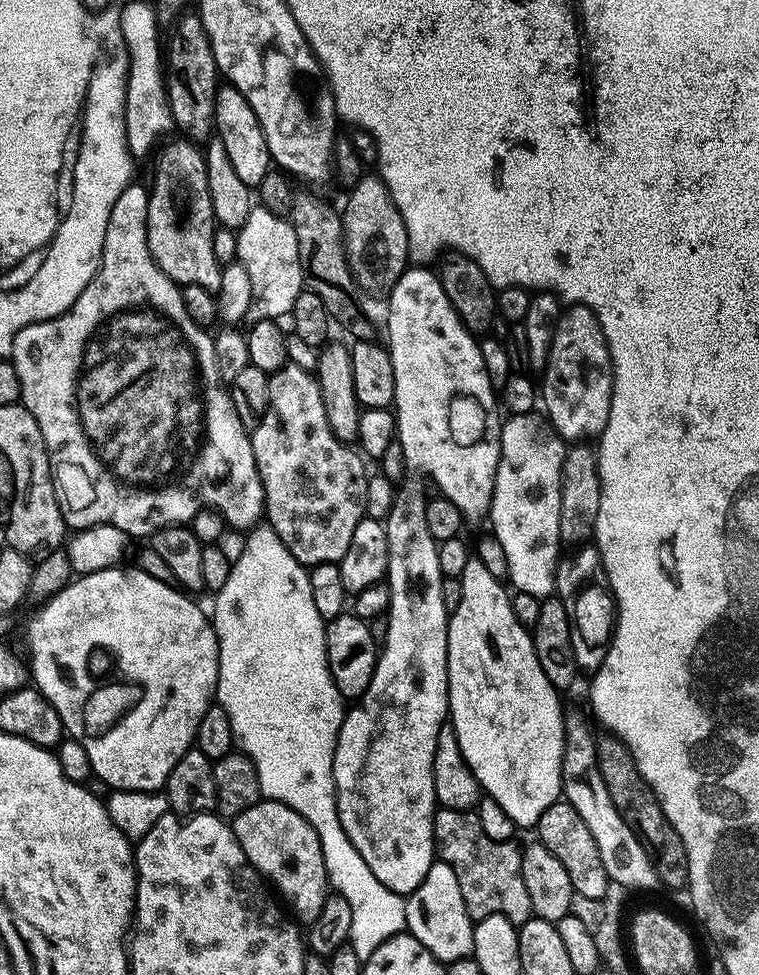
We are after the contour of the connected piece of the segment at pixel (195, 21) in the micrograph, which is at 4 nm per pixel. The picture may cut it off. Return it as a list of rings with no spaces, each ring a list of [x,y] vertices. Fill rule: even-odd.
[[[181,15],[172,37],[166,40],[166,87],[168,90],[168,105],[172,111],[173,125],[181,128],[183,135],[193,142],[204,142],[213,135],[216,123],[216,90],[218,87],[218,69],[216,59],[210,46],[210,38],[202,26],[199,15]]]

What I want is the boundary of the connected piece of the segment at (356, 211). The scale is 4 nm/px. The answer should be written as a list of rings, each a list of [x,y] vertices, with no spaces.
[[[364,174],[351,185],[348,201],[342,207],[344,221],[344,248],[348,252],[348,265],[352,267],[352,276],[365,293],[381,292],[387,294],[398,282],[398,278],[409,267],[408,235],[406,222],[402,222],[402,214],[398,214],[398,206],[394,206],[394,198],[390,198],[390,190],[379,175]]]

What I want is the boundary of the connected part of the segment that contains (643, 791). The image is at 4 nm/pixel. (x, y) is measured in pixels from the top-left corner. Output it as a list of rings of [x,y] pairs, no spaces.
[[[611,734],[596,740],[595,771],[602,774],[602,782],[606,782],[606,790],[610,794],[610,802],[622,814],[625,822],[632,827],[632,833],[640,839],[644,849],[648,851],[648,859],[652,861],[656,871],[656,879],[668,888],[683,889],[688,882],[688,859],[686,846],[682,846],[682,838],[678,838],[678,830],[670,826],[658,798],[646,778],[638,770],[632,752],[625,744]]]

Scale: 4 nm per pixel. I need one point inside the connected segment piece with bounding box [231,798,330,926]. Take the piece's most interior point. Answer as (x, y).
(282, 846)

